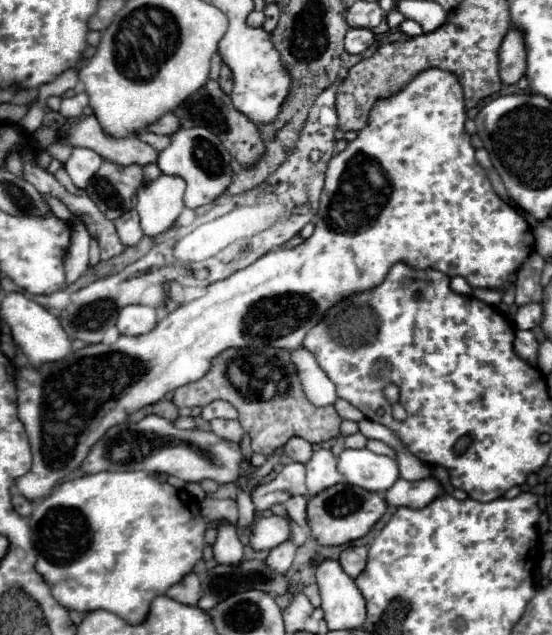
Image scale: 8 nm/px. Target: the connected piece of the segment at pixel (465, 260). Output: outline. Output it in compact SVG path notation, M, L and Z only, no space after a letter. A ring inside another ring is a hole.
M430 68L430 70L422 70L420 74L416 74L402 90L398 90L398 94L392 94L388 98L380 98L368 116L368 124L358 130L358 136L348 142L348 146L338 152L336 156L332 156L332 160L328 162L328 170L326 170L326 184L322 190L322 198L320 198L320 210L316 216L316 230L314 234L302 242L300 246L292 248L292 250L272 250L268 254L264 254L260 260L256 260L254 264L250 264L248 268L242 268L238 272L234 272L232 276L218 280L214 284L208 286L206 294L202 298L196 298L192 302L186 302L178 308L174 308L164 320L160 320L160 324L144 334L144 336L120 336L114 344L92 344L92 346L84 346L76 352L70 352L66 358L58 360L58 362L48 362L42 364L40 368L32 368L32 366L24 366L18 368L16 372L16 388L18 388L18 416L26 428L30 446L32 446L32 470L24 476L20 476L16 480L18 490L24 494L24 498L28 500L38 500L44 498L52 492L52 488L66 478L70 472L74 472L76 468L80 468L82 460L86 458L88 450L96 444L98 438L104 436L104 432L116 424L122 424L128 414L156 404L160 402L168 392L176 390L178 386L186 386L190 382L196 382L200 378L206 376L206 370L210 370L210 362L222 354L222 350L230 350L230 348L256 348L256 346L274 346L274 348L284 348L284 350L296 350L302 348L302 340L306 336L306 332L318 324L324 316L324 312L336 304L338 300L342 300L344 296L350 296L354 292L362 292L362 290L370 290L374 286L378 286L384 276L388 274L390 266L396 264L398 260L414 266L414 268L436 268L448 276L464 276L472 286L476 288L504 288L508 284L508 276L512 272L516 272L522 262L530 256L530 252L534 252L534 236L532 230L528 226L528 222L510 206L506 204L494 190L490 180L486 178L486 170L482 170L482 166L476 162L474 158L474 148L470 144L470 134L464 130L464 122L466 122L466 108L464 108L464 90L458 82L458 78L446 70L440 68ZM236 314L244 314L244 324Z

